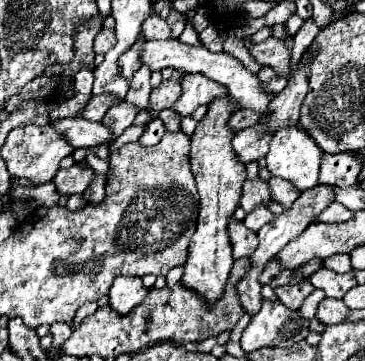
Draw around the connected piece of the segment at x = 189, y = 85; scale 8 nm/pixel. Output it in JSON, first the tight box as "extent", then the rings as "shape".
{"extent":[173,75,227,115],"shape":[[[187,75],[183,79],[183,95],[175,101],[173,111],[179,115],[191,115],[199,105],[209,105],[217,97],[227,97],[227,89],[207,79],[205,75]]]}

